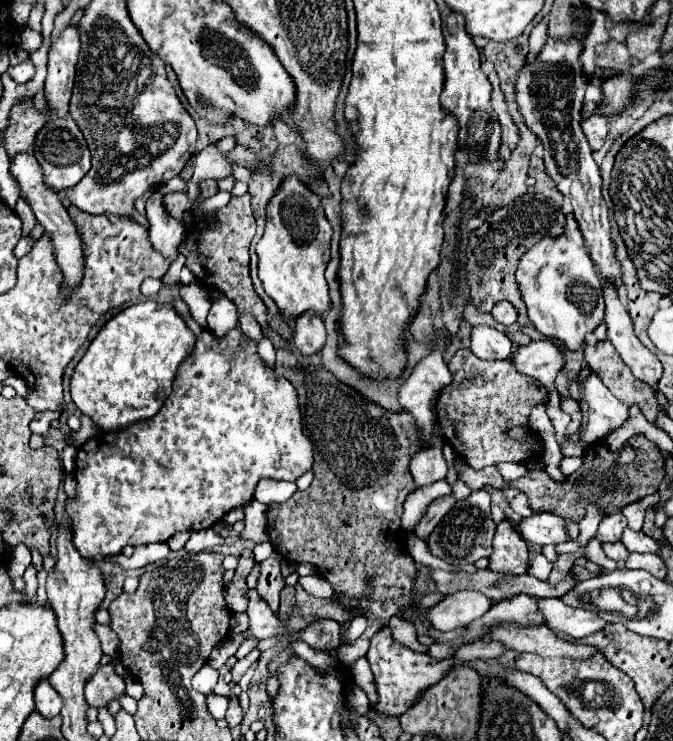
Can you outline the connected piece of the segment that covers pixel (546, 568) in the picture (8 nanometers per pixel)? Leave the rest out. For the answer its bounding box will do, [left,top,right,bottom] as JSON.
[530,554,552,580]

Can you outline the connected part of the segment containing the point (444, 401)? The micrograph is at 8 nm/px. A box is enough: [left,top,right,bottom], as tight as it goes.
[436,350,548,470]

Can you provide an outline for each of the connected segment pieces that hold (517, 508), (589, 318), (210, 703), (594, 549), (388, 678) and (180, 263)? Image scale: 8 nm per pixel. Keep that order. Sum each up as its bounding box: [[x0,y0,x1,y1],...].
[[510,492,530,516],[516,218,604,350],[207,693,229,720],[585,538,617,572],[366,626,454,716],[162,256,184,286]]

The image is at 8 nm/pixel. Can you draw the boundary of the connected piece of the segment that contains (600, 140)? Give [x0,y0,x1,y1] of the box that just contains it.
[582,114,608,150]

